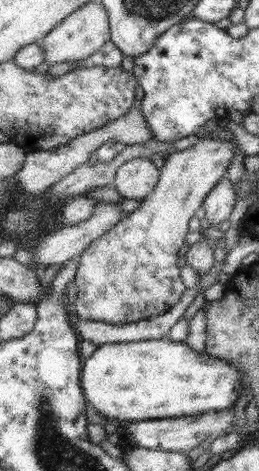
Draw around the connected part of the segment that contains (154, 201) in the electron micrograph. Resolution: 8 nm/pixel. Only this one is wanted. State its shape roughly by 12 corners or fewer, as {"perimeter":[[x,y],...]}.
{"perimeter":[[239,143],[165,158],[80,257],[76,312],[133,324],[185,291],[177,253]]}

